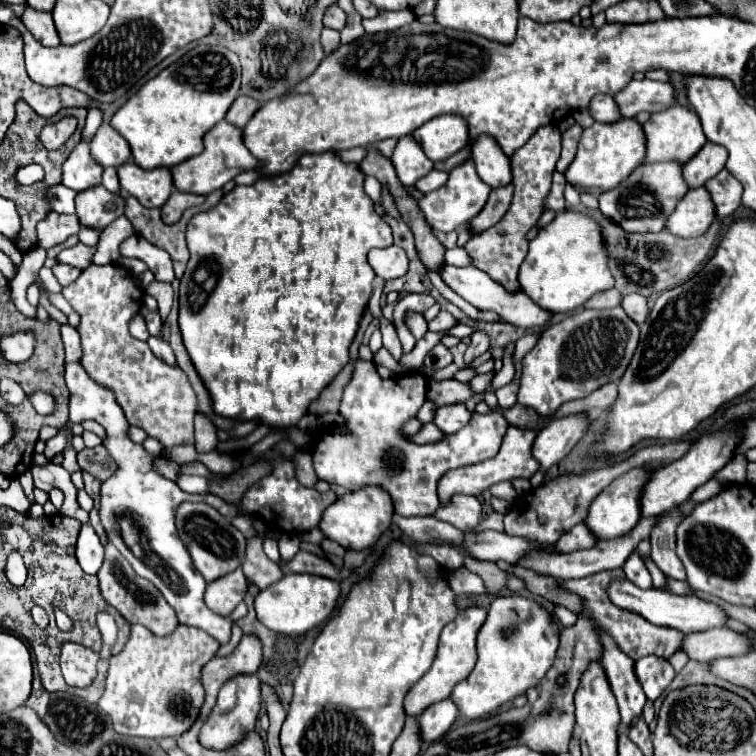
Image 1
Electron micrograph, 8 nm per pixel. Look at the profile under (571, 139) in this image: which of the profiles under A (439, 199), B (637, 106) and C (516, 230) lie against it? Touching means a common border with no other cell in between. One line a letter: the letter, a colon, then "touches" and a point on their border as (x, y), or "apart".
A: apart
B: apart
C: touches (560, 151)

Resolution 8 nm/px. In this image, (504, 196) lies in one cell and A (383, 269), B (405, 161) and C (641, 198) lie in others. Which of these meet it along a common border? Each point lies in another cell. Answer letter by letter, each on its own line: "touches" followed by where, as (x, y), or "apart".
A: apart
B: apart
C: apart

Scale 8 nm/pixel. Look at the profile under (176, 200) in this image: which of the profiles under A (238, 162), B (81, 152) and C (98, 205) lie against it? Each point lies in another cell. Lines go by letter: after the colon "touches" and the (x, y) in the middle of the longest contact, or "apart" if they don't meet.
A: touches (189, 192)
B: apart
C: apart

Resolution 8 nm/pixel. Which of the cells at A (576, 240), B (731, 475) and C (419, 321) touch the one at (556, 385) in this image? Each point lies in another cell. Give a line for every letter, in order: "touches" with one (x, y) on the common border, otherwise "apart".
A: touches (575, 311)
B: apart
C: apart

